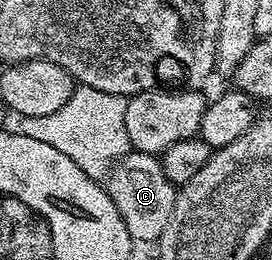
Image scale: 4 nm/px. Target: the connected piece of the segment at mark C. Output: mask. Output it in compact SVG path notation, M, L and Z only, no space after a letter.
M131 150L111 167L111 172L105 179L105 189L113 204L117 204L117 212L121 212L131 239L136 243L158 243L161 232L165 232L165 224L169 224L169 216L173 216L177 193L169 176L165 176L162 161L156 155Z

